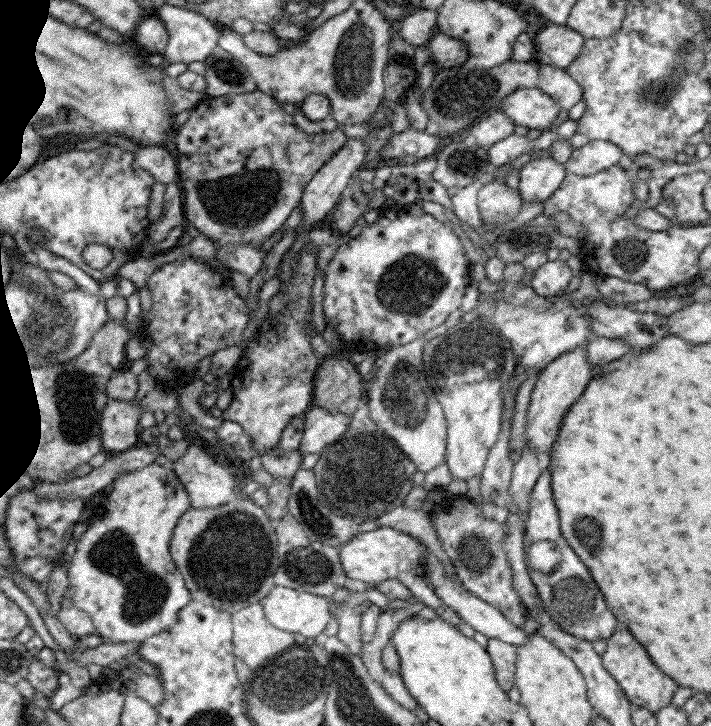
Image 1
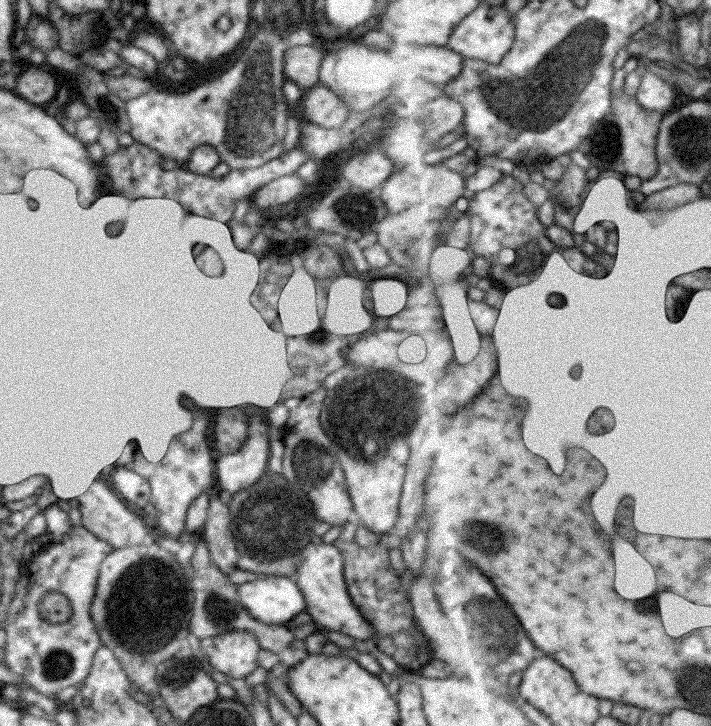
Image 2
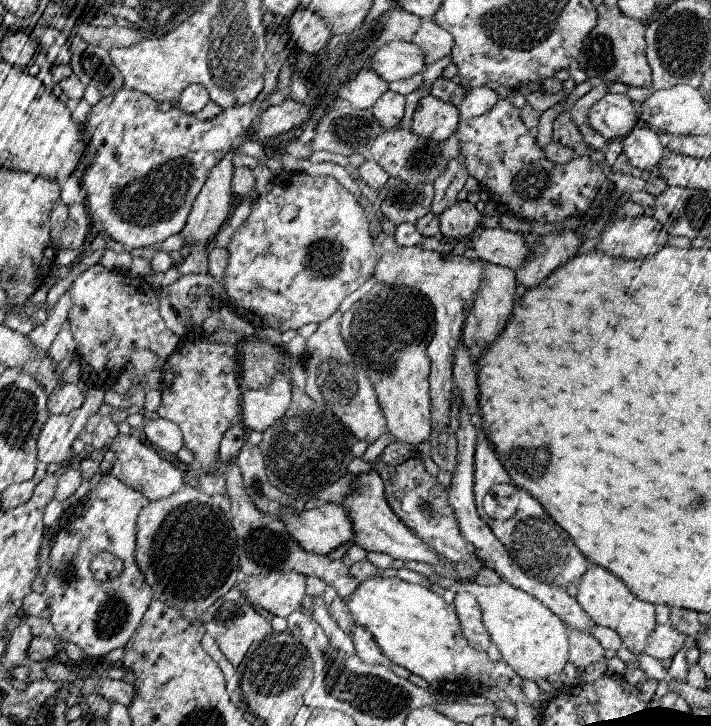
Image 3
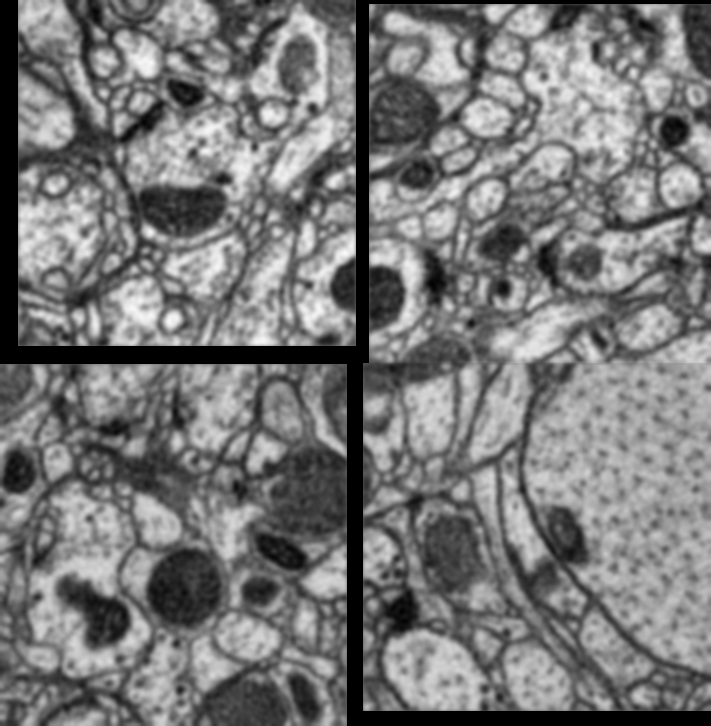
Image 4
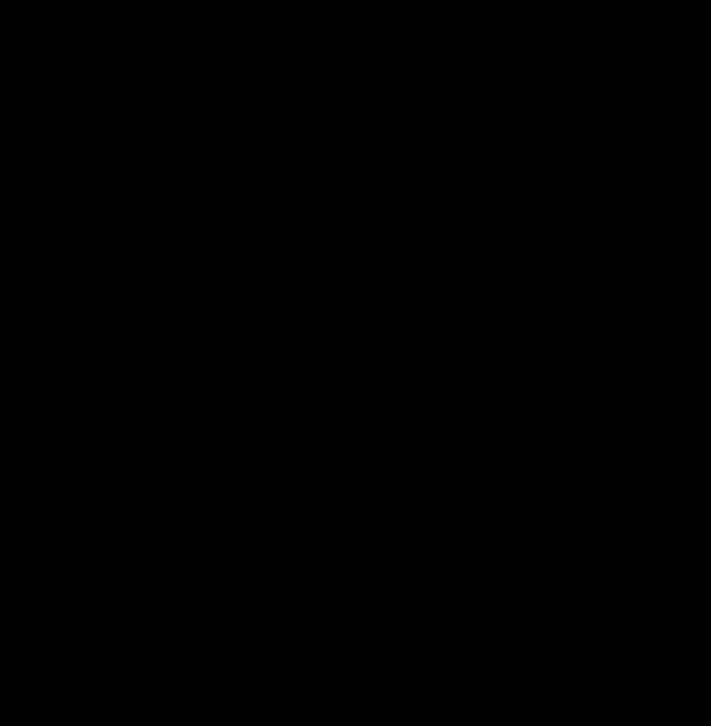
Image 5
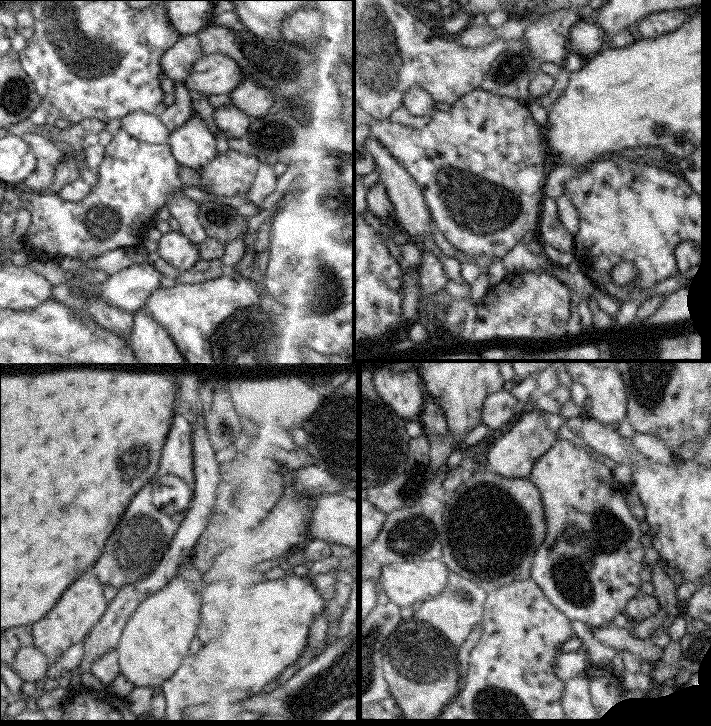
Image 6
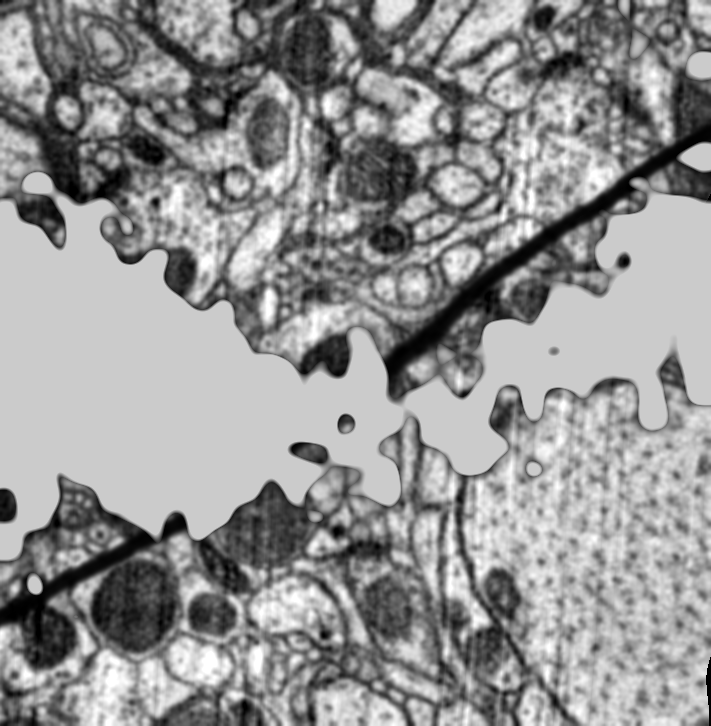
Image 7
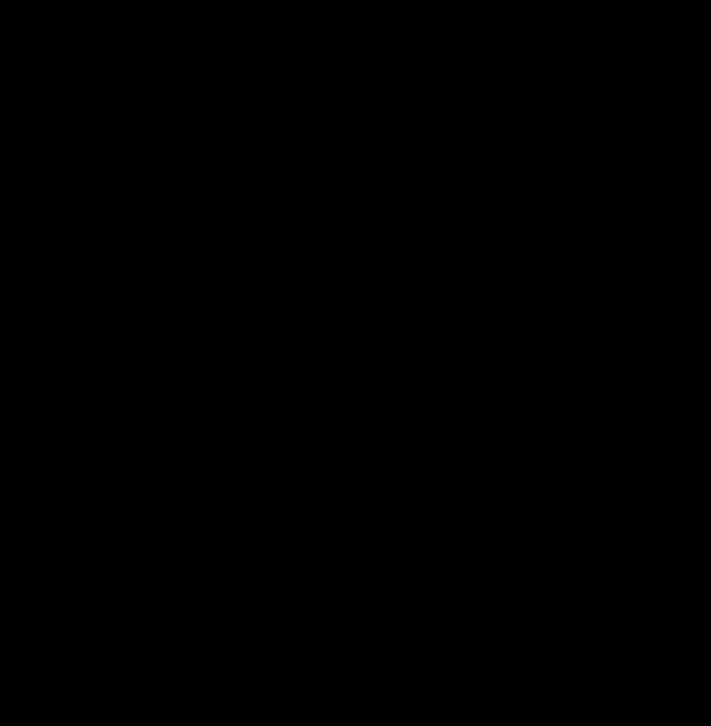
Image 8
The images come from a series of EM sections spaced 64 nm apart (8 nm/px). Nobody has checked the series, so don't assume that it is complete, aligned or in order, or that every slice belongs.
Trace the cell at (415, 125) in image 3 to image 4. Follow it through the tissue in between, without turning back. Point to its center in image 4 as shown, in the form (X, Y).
(487, 199)

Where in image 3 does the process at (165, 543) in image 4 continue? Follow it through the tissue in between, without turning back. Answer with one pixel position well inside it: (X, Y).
(137, 464)

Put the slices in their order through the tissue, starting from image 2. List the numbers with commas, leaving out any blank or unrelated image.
2, 3, 6, 1, 7, 4

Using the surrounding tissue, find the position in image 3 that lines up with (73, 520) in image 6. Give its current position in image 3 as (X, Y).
(599, 513)

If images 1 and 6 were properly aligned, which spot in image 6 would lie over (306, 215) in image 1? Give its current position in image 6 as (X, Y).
(418, 216)

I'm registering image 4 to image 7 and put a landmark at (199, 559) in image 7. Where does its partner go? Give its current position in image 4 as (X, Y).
(249, 537)

